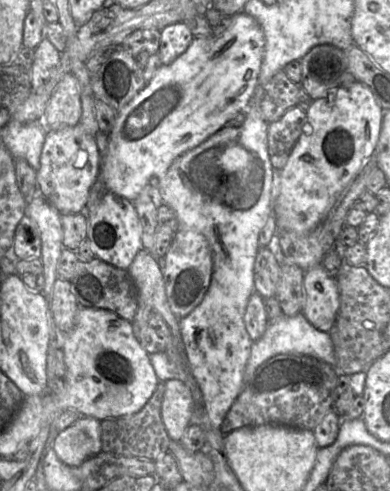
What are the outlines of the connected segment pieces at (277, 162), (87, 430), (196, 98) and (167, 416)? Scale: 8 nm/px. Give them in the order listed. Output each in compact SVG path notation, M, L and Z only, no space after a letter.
M298 106L289 108L280 119L268 123L268 154L276 171L280 171L287 163L306 125L307 113Z
M81 416L56 435L52 448L62 463L78 467L102 452L101 435L101 421L90 416Z
M238 12L232 16L229 16L229 25L220 35L194 37L191 44L183 54L176 58L172 63L161 65L154 76L147 82L145 87L116 114L114 126L108 135L108 148L101 160L100 176L107 187L107 192L111 191L134 201L141 192L148 188L148 186L152 185L157 188L157 179L166 174L176 158L201 144L211 135L227 125L227 122L234 116L245 111L254 95L256 86L258 85L258 77L263 60L264 47L265 36L261 26L250 15L243 12Z
M177 378L164 383L161 418L170 439L180 441L190 425L193 413L192 395L189 388Z

